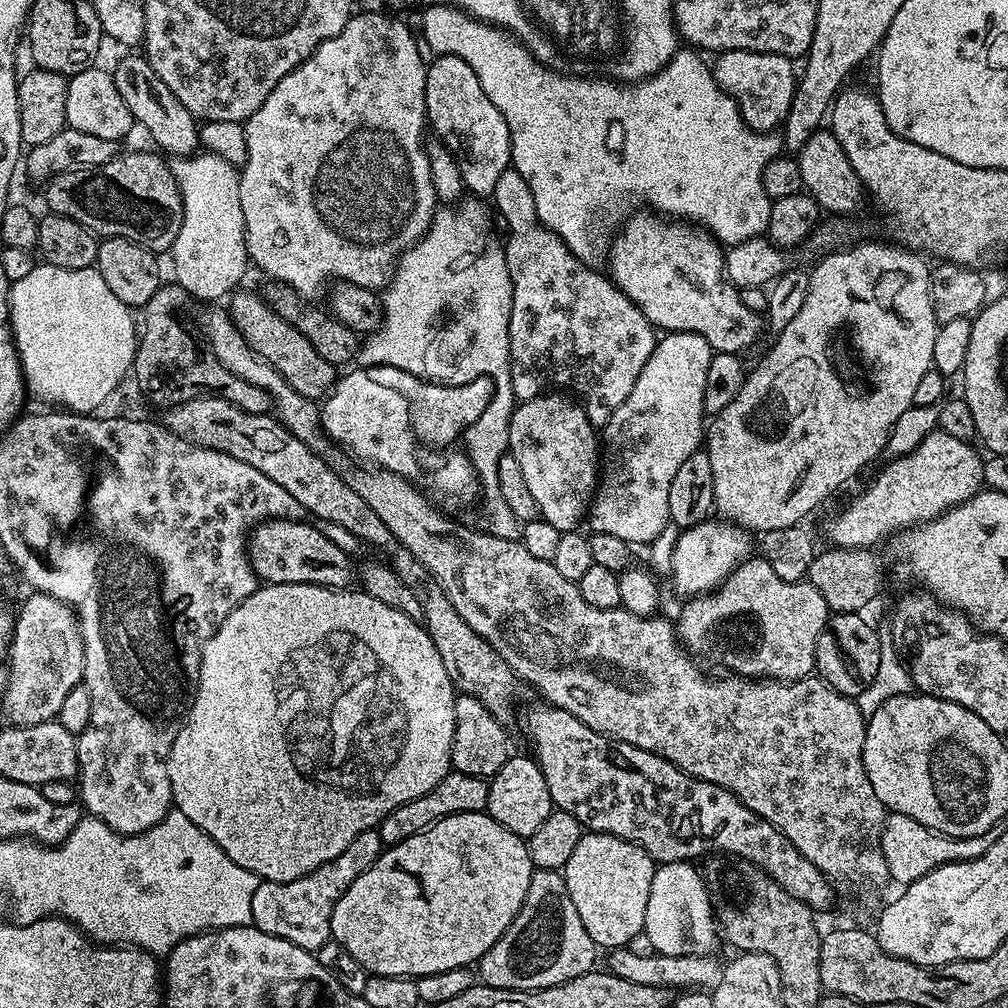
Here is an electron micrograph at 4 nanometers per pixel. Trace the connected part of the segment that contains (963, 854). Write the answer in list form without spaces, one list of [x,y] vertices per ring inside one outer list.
[[[894,812],[884,821],[880,841],[889,877],[893,881],[897,880],[900,886],[907,886],[913,884],[918,878],[930,874],[930,870],[938,866],[959,860],[973,860],[986,854],[986,850],[994,846],[996,838],[995,831],[983,832],[965,840],[961,840],[959,836],[943,836],[941,832],[932,832],[926,826],[922,826],[922,822],[914,822],[914,818],[906,818]]]

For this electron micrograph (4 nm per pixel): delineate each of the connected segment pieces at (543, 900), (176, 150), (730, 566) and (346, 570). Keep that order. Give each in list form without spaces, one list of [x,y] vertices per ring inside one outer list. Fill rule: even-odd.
[[[541,868],[532,873],[530,890],[526,890],[522,910],[518,910],[514,922],[479,960],[478,980],[510,990],[558,986],[593,971],[597,967],[596,955],[596,944],[586,934],[586,926],[582,926],[582,918],[578,918],[578,909],[570,899],[570,890],[566,890],[563,871]]]
[[[140,54],[128,56],[117,68],[111,69],[111,74],[114,86],[118,86],[118,94],[122,94],[122,102],[130,106],[133,121],[148,131],[149,138],[157,144],[155,147],[161,153],[179,158],[191,156],[201,147],[196,117],[186,110],[186,106],[182,106],[182,102],[178,102],[178,98],[174,98],[174,94],[170,94],[170,86],[166,86],[166,82],[154,74],[154,66],[150,66],[147,58]]]
[[[709,518],[693,528],[685,528],[676,539],[670,579],[676,592],[683,598],[703,596],[705,592],[719,588],[735,568],[753,555],[752,540],[748,529],[723,518]]]
[[[267,520],[248,537],[248,560],[264,584],[317,584],[323,588],[351,589],[358,580],[353,557],[343,552],[315,523],[299,520]]]

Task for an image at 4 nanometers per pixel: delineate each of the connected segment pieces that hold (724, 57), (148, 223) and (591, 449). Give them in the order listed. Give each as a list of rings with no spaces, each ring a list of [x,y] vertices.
[[[730,50],[717,55],[715,60],[714,75],[718,86],[740,105],[742,118],[749,126],[757,130],[779,129],[788,113],[788,104],[796,93],[798,72],[792,69],[793,61],[787,56],[766,56],[750,50]]]
[[[121,151],[110,162],[97,168],[76,168],[73,172],[53,176],[47,181],[45,188],[48,189],[44,192],[44,200],[48,203],[47,211],[86,226],[95,232],[97,237],[130,238],[130,242],[138,242],[138,246],[148,248],[151,252],[167,253],[174,238],[178,238],[184,207],[182,194],[178,190],[178,182],[174,178],[169,161],[163,155],[152,152]]]
[[[548,390],[529,400],[519,401],[513,407],[508,423],[508,447],[511,459],[522,470],[522,478],[526,478],[530,495],[534,502],[538,502],[540,519],[550,522],[550,526],[560,533],[577,531],[585,523],[588,509],[592,507],[592,497],[596,495],[598,483],[598,465],[602,460],[598,432],[584,413],[583,403],[560,390]]]

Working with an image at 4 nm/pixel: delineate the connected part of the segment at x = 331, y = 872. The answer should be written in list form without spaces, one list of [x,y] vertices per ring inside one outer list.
[[[377,829],[362,830],[362,834],[358,834],[358,838],[354,838],[354,842],[350,842],[338,858],[318,866],[310,874],[290,882],[261,882],[258,890],[254,890],[252,924],[266,934],[286,938],[286,942],[294,942],[294,946],[302,946],[307,952],[315,953],[316,949],[332,939],[330,918],[334,906],[338,906],[338,898],[354,886],[354,878],[378,863],[385,847]]]

